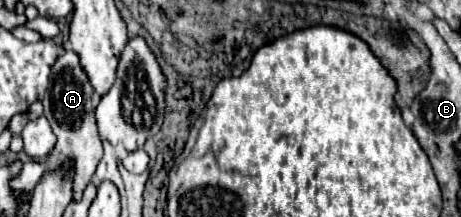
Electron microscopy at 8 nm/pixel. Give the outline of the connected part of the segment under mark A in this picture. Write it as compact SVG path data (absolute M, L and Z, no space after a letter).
M67 48L51 68L51 82L47 88L47 94L43 98L43 116L49 120L53 134L57 136L57 144L53 152L47 158L47 168L55 170L59 166L67 168L67 160L75 160L75 180L73 180L73 196L79 198L87 186L87 182L93 178L93 172L103 156L101 138L97 132L97 120L95 120L95 108L99 104L101 96L95 94L95 88L91 86L87 72L83 70L79 56Z

